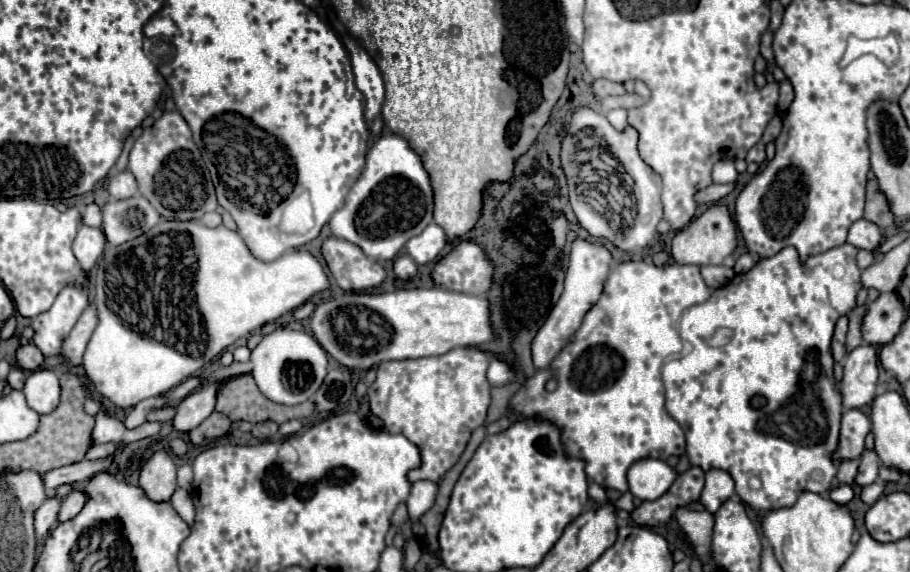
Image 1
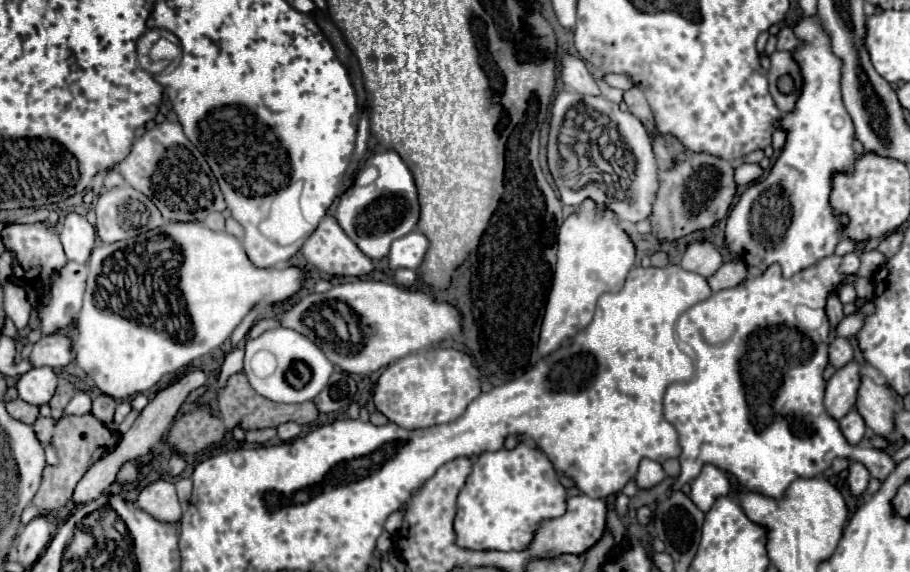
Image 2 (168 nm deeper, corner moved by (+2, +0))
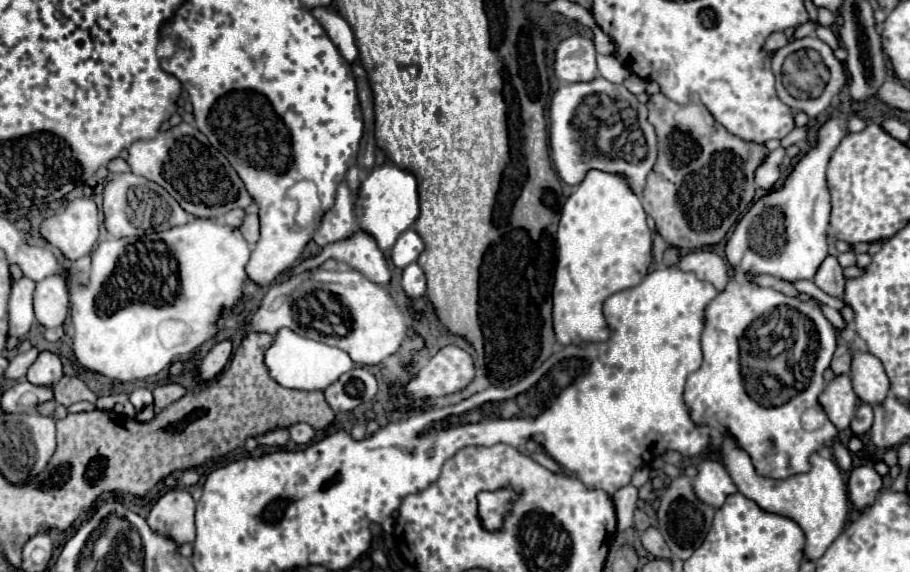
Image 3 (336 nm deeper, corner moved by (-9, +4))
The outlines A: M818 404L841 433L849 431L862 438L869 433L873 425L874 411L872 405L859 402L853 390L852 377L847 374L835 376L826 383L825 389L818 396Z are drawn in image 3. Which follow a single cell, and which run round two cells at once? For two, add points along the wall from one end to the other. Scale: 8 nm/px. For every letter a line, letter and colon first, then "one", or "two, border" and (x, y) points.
A: two, border (859, 402), (850, 420), (849, 430)

